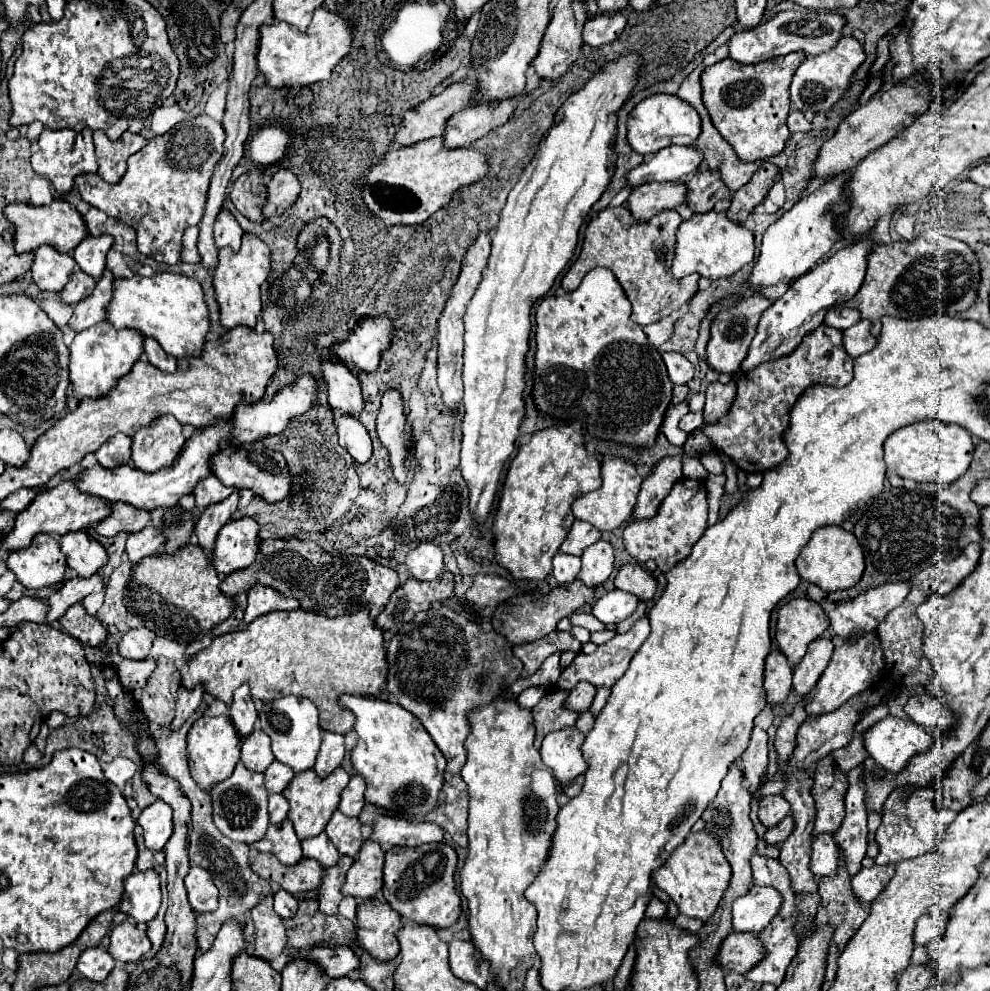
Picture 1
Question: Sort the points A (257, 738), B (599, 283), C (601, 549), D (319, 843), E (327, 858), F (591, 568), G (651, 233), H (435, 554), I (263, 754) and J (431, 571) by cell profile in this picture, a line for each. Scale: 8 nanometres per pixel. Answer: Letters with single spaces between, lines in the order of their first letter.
A I
B
C F
D E
G
H J

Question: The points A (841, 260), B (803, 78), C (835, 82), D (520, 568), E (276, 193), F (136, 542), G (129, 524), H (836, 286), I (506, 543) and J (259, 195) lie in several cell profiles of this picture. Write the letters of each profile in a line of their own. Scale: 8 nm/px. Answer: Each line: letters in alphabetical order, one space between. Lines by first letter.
A H
B C
D I
E
F
G
J

